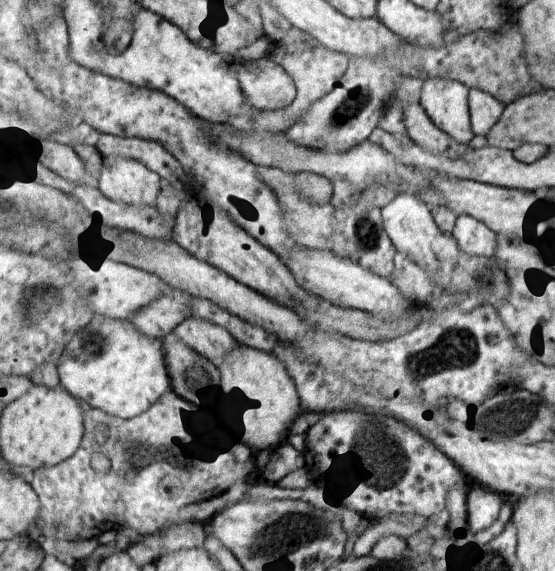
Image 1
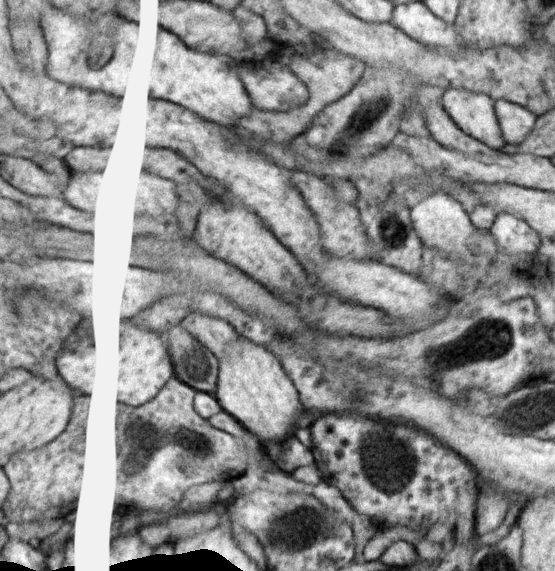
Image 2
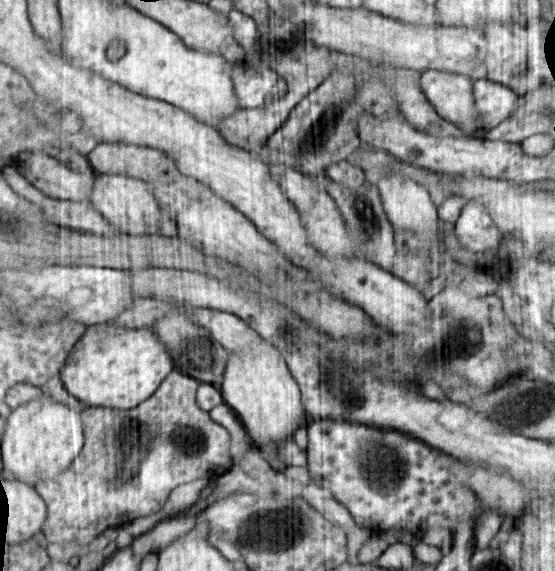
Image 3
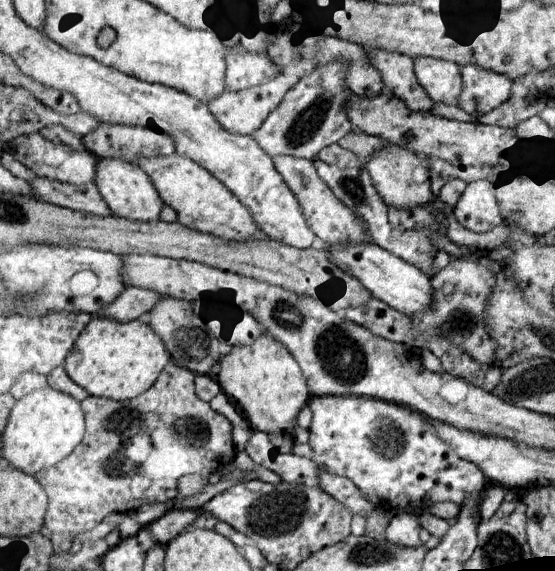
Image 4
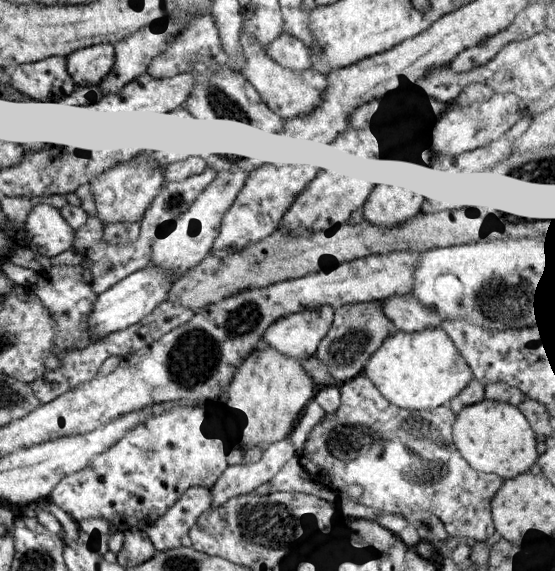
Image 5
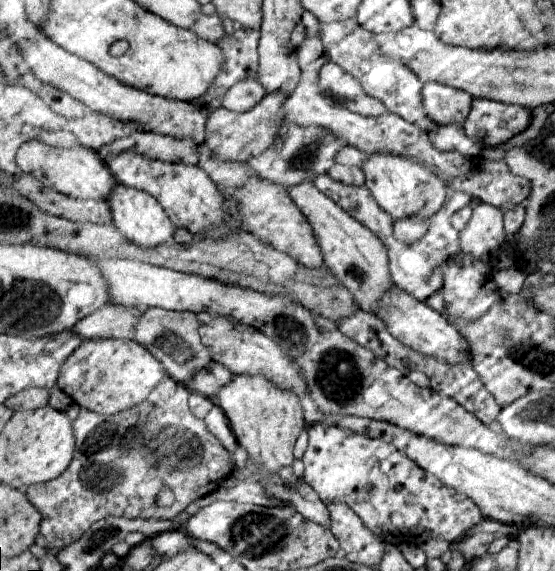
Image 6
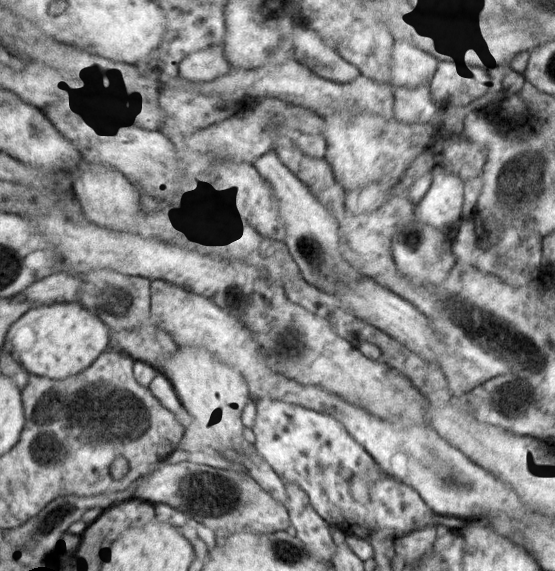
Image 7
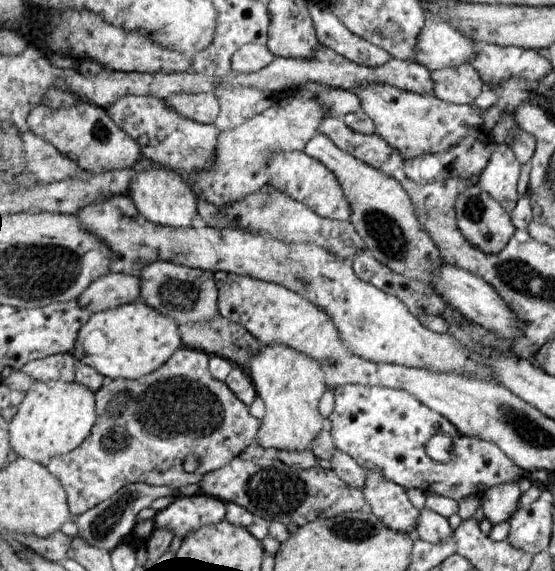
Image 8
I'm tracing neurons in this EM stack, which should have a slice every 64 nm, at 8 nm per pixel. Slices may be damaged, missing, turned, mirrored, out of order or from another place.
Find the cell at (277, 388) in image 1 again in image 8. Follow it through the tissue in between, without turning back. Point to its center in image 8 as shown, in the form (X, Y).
(291, 384)

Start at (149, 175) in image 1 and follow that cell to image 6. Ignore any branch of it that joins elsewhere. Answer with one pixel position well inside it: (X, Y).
(143, 220)

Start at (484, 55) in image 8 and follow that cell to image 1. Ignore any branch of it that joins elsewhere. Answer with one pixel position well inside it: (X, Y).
(486, 111)

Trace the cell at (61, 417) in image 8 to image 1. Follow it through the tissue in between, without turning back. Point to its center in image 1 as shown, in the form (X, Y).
(37, 431)

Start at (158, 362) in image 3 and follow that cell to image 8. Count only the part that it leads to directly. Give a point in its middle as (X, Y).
(129, 343)

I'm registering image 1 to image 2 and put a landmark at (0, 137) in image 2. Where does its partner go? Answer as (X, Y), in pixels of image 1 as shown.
(33, 121)

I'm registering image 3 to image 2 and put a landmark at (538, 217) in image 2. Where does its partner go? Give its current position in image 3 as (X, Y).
(500, 209)

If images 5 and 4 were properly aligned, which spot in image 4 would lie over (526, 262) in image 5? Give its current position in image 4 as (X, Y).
(4, 262)

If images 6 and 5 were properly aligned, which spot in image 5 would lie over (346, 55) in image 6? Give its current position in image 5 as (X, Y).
(191, 15)

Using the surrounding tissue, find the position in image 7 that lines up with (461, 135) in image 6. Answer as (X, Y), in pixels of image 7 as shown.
(426, 100)

